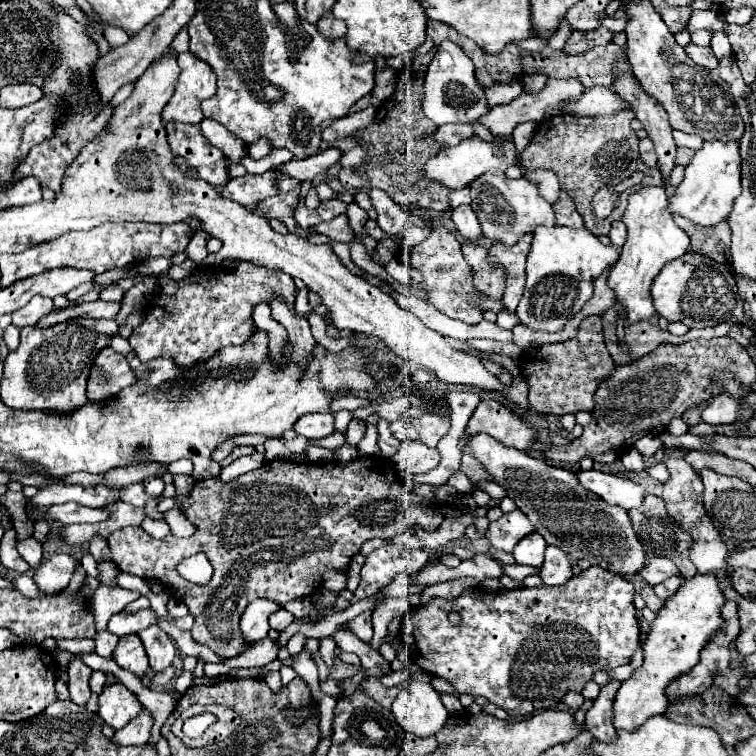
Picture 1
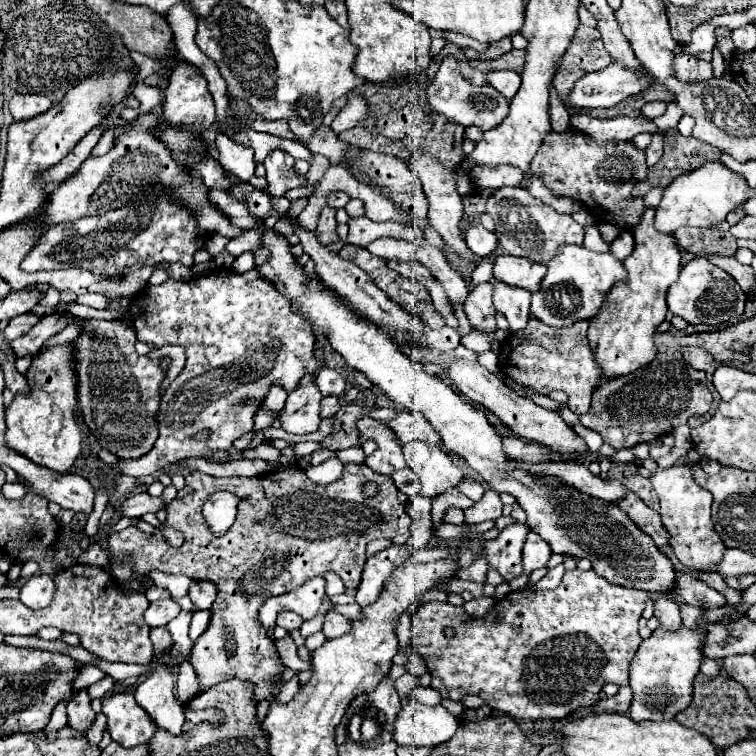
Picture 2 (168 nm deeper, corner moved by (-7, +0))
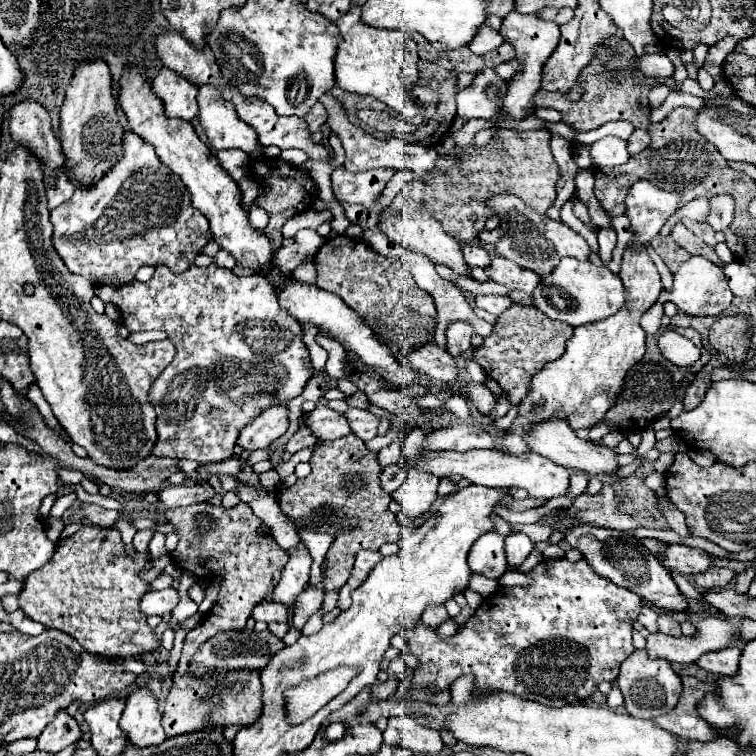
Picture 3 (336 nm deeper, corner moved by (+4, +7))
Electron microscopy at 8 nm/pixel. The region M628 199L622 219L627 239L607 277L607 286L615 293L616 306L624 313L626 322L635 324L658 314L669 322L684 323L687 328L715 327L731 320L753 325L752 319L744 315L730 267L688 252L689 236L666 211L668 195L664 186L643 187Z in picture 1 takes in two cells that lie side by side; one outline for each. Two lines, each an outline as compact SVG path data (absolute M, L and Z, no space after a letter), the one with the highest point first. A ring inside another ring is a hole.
M664 186L643 187L628 198L623 216L627 239L620 248L620 256L610 268L607 286L613 290L616 306L626 317L626 322L635 324L651 320L656 315L651 289L653 281L668 261L685 256L690 247L689 236L678 227L673 216L666 211L668 195Z
M687 252L685 256L668 261L653 281L653 304L658 316L669 322L681 322L687 328L715 327L736 320L745 326L753 325L744 315L734 272L729 266L713 259Z

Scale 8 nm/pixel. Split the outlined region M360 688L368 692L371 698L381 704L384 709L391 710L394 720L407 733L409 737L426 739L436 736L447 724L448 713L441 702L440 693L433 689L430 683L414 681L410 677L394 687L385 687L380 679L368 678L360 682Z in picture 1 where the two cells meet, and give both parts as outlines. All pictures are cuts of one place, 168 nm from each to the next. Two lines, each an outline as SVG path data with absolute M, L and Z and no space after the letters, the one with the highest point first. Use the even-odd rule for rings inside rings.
M408 678L408 684L393 700L394 720L409 737L426 739L436 736L447 724L448 713L440 693L430 683Z
M368 678L360 682L360 688L368 692L371 698L381 704L384 709L391 710L393 700L401 693L401 690L408 684L408 680L402 681L394 687L385 687L380 679Z

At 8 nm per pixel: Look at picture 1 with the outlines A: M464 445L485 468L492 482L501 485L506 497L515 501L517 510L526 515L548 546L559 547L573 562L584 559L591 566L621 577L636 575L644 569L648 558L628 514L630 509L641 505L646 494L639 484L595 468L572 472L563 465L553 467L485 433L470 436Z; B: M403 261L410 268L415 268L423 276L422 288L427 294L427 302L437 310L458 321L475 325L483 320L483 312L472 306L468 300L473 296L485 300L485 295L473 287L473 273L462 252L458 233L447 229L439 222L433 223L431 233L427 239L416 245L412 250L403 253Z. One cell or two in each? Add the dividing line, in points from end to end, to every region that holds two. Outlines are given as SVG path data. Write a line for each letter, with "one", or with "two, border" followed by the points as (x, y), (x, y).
A: two, border (575, 471), (576, 479), (587, 490), (590, 490), (611, 504), (617, 504), (627, 512)
B: one

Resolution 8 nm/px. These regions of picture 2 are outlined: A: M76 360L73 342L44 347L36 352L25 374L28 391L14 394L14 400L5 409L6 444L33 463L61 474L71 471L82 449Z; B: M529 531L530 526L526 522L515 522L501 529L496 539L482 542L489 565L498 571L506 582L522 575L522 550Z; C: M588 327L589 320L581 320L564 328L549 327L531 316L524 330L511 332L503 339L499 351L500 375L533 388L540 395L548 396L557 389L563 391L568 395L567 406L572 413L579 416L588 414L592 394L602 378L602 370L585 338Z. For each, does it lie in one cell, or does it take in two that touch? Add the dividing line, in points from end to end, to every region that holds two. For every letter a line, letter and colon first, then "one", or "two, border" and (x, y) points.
A: one
B: one
C: one

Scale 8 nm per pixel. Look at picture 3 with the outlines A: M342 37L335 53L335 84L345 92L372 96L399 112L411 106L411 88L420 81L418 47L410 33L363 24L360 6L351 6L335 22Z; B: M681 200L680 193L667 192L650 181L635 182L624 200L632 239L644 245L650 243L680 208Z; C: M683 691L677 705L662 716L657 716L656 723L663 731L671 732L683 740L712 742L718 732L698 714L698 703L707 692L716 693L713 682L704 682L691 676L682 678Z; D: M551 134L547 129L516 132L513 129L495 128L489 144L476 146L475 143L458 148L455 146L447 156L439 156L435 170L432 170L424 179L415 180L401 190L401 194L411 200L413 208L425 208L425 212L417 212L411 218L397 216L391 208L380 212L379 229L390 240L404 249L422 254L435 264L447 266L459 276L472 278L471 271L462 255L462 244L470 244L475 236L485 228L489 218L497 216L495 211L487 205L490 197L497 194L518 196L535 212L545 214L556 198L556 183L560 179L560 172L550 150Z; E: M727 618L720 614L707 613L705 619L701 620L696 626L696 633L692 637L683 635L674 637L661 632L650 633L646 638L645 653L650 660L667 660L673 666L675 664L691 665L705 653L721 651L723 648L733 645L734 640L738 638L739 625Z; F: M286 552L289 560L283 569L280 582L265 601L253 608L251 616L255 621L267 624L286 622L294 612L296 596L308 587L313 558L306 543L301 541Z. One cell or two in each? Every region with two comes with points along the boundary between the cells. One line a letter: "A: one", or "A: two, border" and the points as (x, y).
A: one
B: one
C: one
D: two, border (425, 212), (435, 219), (461, 245)
E: one
F: two, border (265, 599), (279, 602), (292, 606)

